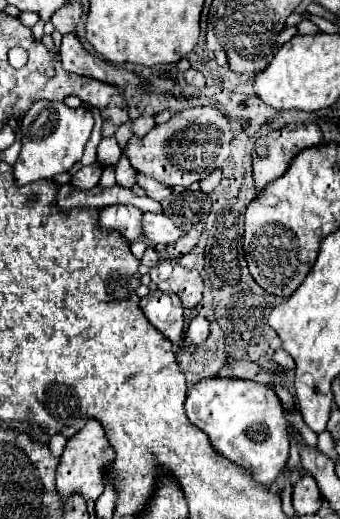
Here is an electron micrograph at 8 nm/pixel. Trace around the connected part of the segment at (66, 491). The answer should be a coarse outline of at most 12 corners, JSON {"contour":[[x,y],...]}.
{"contour":[[96,420],[68,440],[56,470],[60,500],[104,492],[112,448]]}

